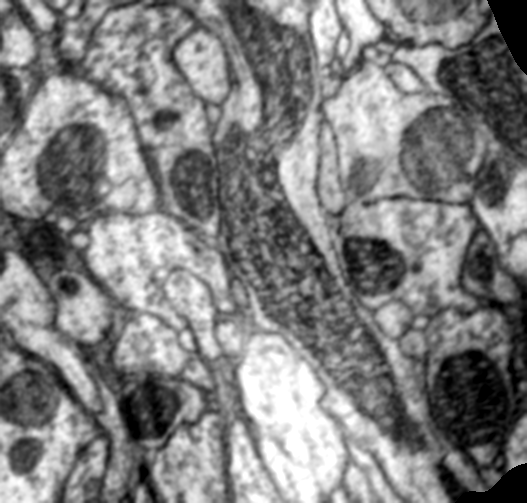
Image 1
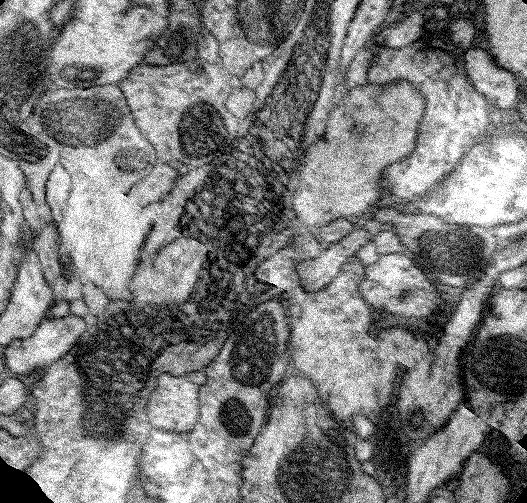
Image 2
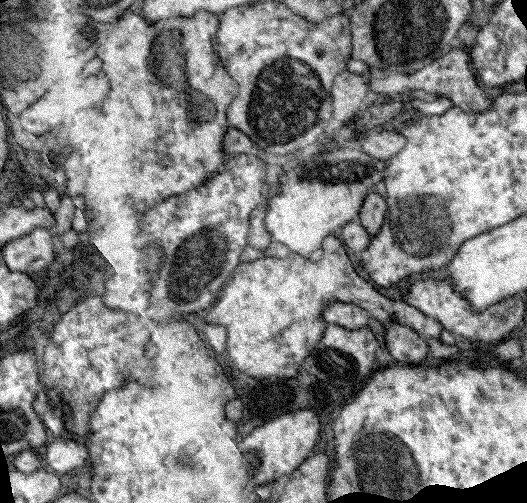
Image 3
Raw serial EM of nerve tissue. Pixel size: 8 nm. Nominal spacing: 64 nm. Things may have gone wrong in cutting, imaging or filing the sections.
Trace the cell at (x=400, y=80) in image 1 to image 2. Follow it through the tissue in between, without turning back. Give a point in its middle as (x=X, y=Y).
(x=56, y=188)

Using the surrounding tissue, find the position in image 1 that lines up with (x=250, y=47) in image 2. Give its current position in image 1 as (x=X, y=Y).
(x=442, y=354)

